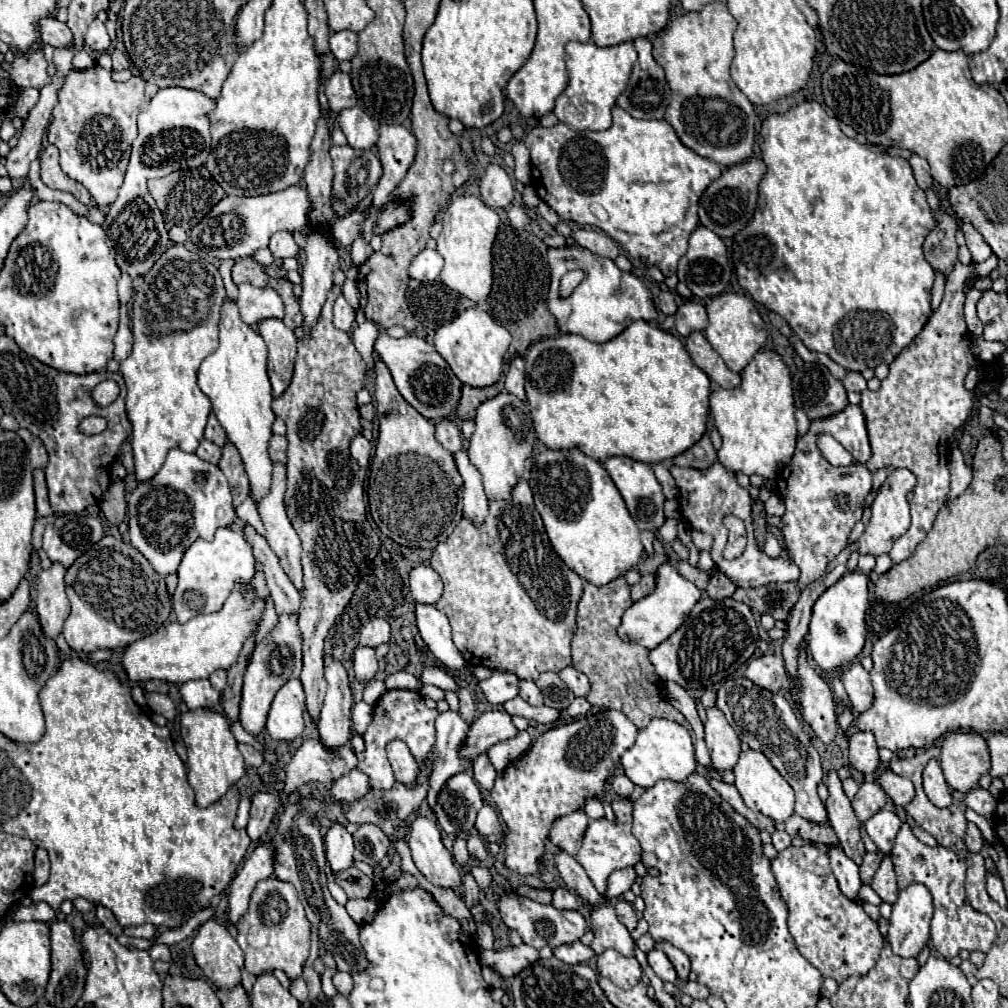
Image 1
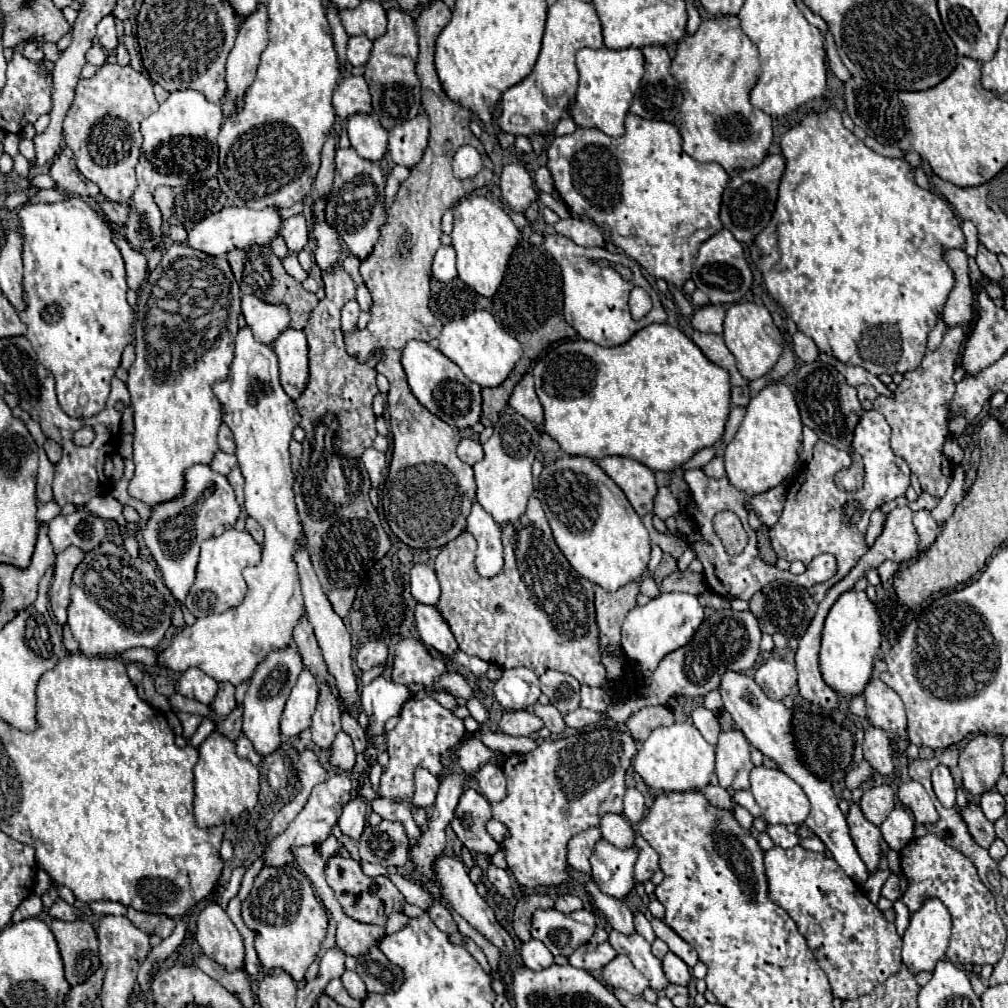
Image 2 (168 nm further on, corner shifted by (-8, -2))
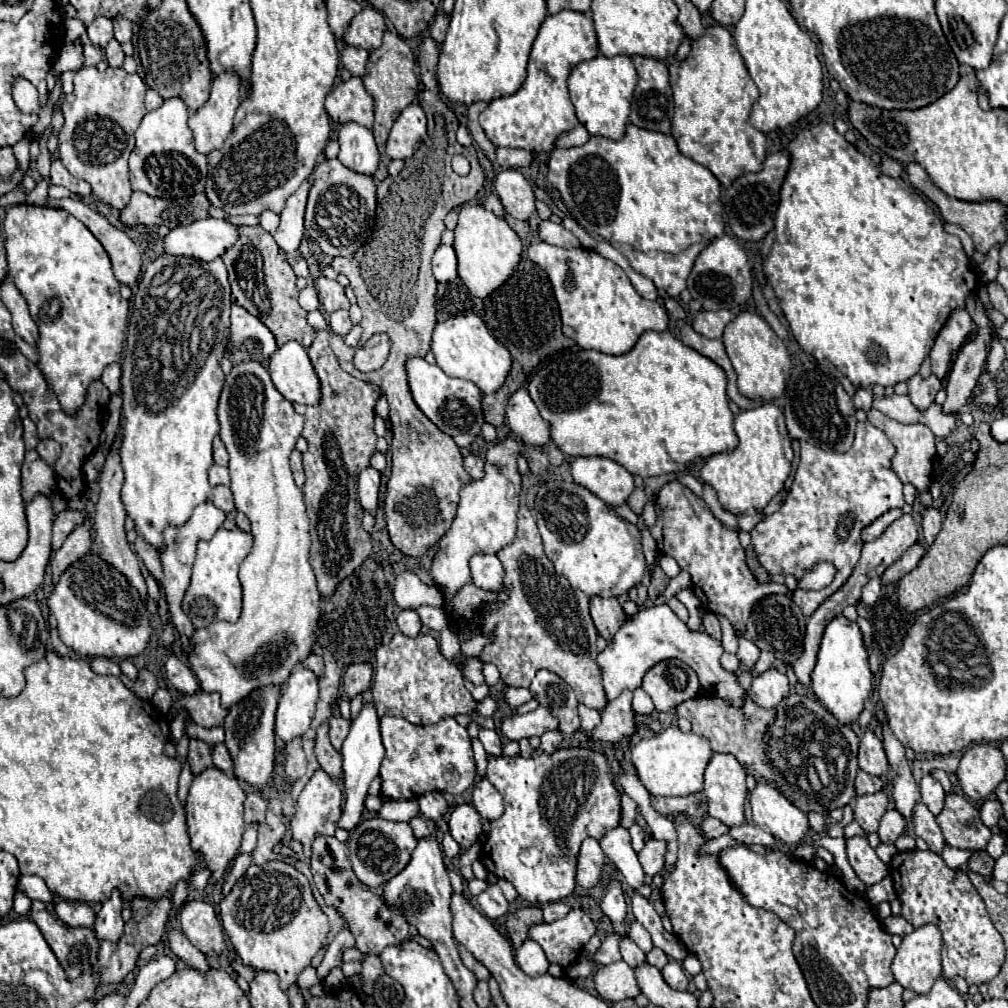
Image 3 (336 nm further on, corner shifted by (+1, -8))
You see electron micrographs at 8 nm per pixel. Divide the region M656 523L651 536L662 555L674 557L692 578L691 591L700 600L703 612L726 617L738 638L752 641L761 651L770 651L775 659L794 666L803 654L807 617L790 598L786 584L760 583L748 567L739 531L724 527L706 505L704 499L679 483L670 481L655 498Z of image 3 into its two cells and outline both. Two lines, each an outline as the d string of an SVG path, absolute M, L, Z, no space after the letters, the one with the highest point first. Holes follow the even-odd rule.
M670 481L655 498L656 523L650 527L651 536L662 555L674 557L692 578L691 591L700 600L703 612L726 617L743 638L750 612L758 601L770 595L790 594L786 584L760 583L748 567L745 550L739 541L739 531L724 527L706 505L704 499L679 483Z
M775 594L765 597L756 603L750 612L743 638L752 641L761 651L770 651L775 659L785 665L794 666L803 654L803 641L807 629L807 617L802 610L792 601L790 594Z

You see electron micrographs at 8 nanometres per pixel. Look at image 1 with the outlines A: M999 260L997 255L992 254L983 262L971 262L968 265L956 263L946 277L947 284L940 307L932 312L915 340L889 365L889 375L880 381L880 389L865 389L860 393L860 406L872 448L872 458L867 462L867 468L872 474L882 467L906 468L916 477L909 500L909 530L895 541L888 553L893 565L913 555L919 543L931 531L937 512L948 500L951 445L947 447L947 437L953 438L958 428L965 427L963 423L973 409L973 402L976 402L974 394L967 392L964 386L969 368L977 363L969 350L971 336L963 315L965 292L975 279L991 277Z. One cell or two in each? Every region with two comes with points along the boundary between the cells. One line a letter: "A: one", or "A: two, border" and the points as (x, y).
A: one

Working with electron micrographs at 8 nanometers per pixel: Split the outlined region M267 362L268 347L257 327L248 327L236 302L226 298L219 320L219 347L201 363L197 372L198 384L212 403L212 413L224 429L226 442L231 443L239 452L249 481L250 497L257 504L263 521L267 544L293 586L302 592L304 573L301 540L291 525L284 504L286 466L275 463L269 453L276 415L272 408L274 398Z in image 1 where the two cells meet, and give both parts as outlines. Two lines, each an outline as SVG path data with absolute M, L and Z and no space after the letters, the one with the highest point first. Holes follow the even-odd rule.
M226 298L219 320L219 347L203 360L197 378L201 391L212 403L212 413L224 429L226 442L239 452L249 481L250 497L257 505L270 493L274 462L269 444L276 415L272 408L274 398L267 362L268 347L257 327L248 327L236 302Z
M273 462L273 472L272 472L272 482L270 493L266 497L262 497L262 501L259 501L257 505L258 513L261 516L261 520L264 525L264 536L267 540L271 551L275 553L279 560L279 565L283 568L283 571L293 586L297 588L297 591L302 592L304 587L304 573L302 571L302 545L301 540L299 540L299 535L293 529L291 525L291 520L287 516L285 504L284 504L284 494L286 491L286 466L280 463Z

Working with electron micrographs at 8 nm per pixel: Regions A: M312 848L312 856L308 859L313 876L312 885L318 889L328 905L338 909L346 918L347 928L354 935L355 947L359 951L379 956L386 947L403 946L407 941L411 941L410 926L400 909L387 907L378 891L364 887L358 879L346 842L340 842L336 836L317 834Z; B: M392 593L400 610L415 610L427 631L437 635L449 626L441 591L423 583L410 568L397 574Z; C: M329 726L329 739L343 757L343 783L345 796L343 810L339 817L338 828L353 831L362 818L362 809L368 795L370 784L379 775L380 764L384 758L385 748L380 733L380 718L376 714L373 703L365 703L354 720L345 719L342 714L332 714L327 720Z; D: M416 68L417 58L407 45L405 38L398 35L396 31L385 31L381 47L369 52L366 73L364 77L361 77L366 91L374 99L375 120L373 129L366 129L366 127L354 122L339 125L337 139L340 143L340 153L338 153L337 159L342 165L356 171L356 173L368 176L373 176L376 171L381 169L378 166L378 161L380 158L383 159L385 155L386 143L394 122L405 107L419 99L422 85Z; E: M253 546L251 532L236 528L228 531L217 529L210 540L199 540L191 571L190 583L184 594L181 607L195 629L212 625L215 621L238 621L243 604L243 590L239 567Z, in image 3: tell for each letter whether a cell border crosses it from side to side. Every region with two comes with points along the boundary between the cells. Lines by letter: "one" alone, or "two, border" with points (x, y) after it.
A: one
B: two, border (443, 606), (422, 604), (415, 610)
C: two, border (351, 720), (347, 734), (341, 744), (341, 750)
D: two, border (371, 130), (374, 142), (382, 156)
E: one

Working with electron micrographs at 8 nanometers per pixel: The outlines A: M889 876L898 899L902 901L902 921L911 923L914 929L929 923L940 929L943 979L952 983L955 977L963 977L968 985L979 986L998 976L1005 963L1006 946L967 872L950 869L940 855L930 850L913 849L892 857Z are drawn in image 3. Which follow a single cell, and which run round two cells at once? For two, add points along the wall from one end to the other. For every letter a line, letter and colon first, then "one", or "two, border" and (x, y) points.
A: one

